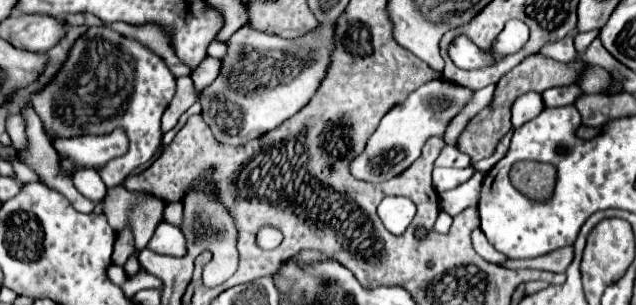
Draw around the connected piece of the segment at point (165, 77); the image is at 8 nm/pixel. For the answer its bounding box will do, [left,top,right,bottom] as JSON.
[33,25,175,189]

